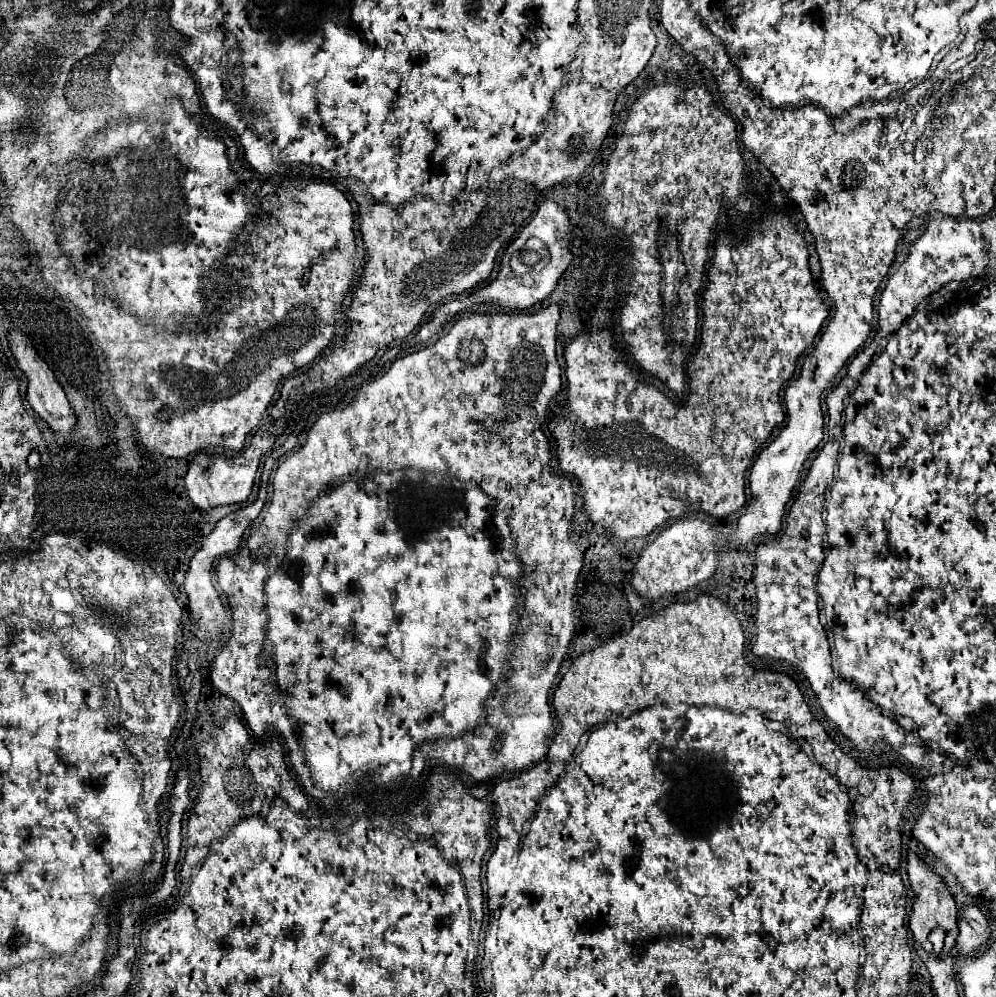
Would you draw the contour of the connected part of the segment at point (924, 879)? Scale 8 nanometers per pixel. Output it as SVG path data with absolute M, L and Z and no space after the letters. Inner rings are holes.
M908 853L908 881L910 881L910 889L914 891L914 905L912 905L912 911L910 911L910 929L912 929L912 935L914 939L926 949L926 951L932 951L932 943L928 941L928 933L934 929L934 927L942 927L946 929L946 945L944 945L944 953L954 947L956 943L956 935L958 935L958 927L956 927L956 903L954 903L954 897L952 893L948 891L948 887L944 885L944 879L934 873L932 869L928 869L916 853Z

